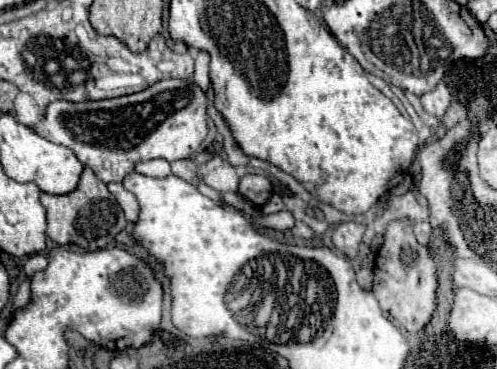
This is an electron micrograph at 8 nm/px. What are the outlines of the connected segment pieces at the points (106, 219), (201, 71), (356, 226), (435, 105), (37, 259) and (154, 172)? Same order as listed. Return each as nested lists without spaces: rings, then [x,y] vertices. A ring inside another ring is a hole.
[[[85,167],[79,187],[67,195],[49,195],[41,193],[41,203],[47,209],[47,237],[59,245],[75,243],[87,251],[105,249],[111,245],[117,233],[121,233],[127,225],[121,207],[115,197],[109,193],[107,185],[95,177],[95,173]]]
[[[197,51],[197,57],[195,57],[195,83],[207,91],[209,87],[209,61],[211,61],[211,55],[207,51]]]
[[[341,223],[333,231],[333,245],[349,259],[353,259],[359,253],[363,233],[365,233],[365,225],[361,223]]]
[[[439,83],[433,91],[421,95],[421,103],[423,103],[423,107],[425,107],[427,113],[443,117],[443,113],[447,111],[447,107],[451,103],[451,93],[449,93],[449,89],[447,89],[445,83]]]
[[[37,253],[37,255],[31,255],[29,259],[27,259],[27,263],[23,265],[23,269],[25,269],[25,275],[27,277],[31,277],[33,273],[37,273],[37,271],[43,271],[47,267],[47,257],[45,255],[41,255],[41,253]]]
[[[145,161],[145,163],[135,165],[135,171],[143,173],[143,175],[149,175],[149,177],[167,177],[171,173],[171,167],[169,167],[169,163]]]

